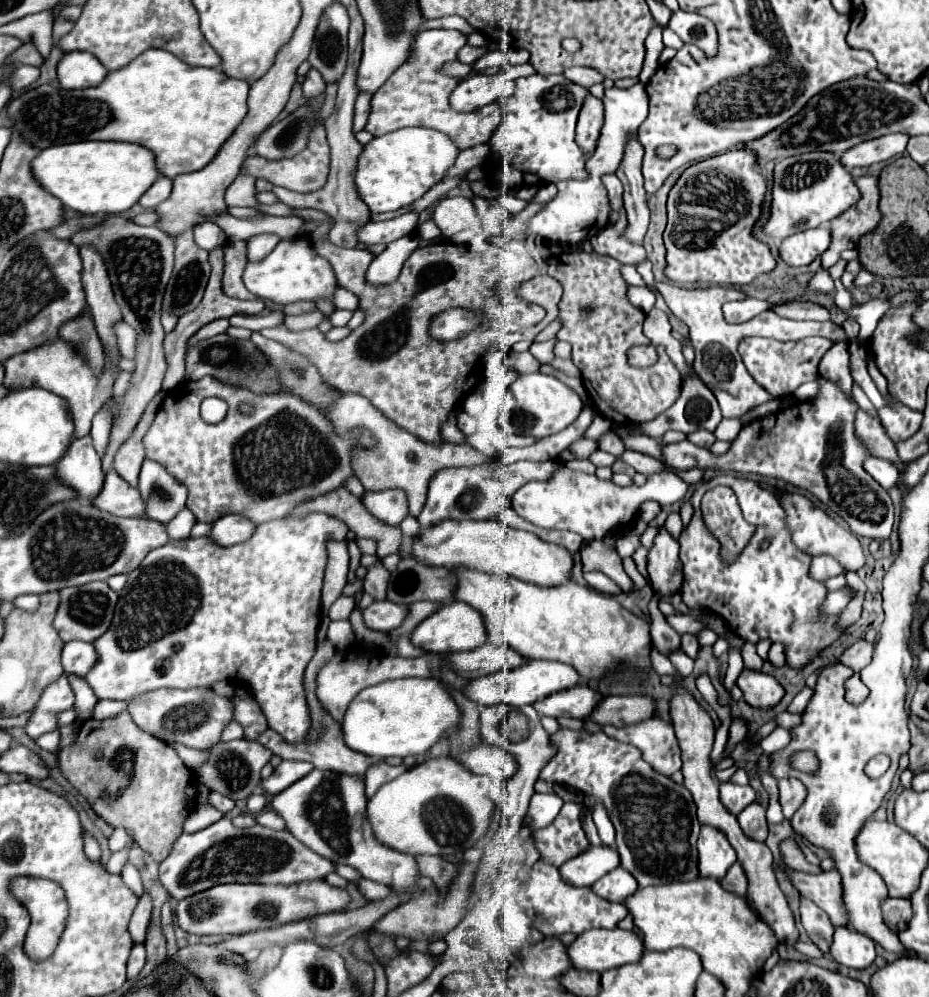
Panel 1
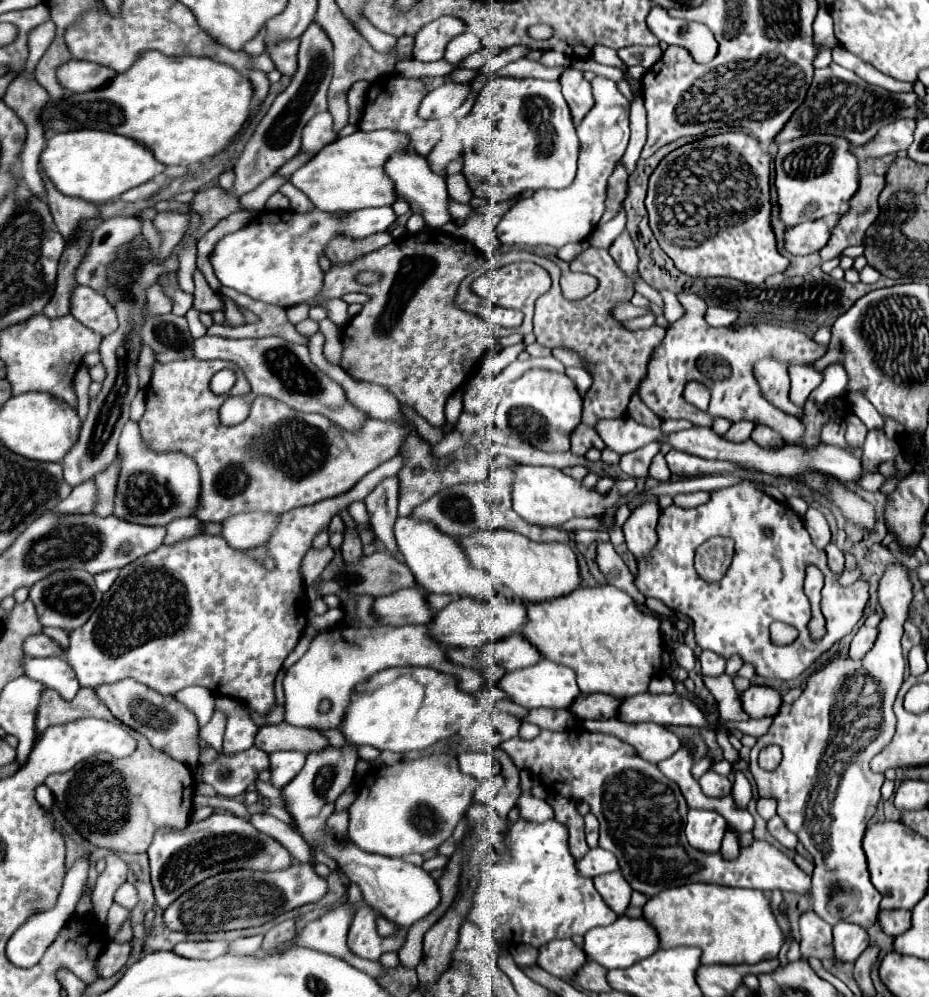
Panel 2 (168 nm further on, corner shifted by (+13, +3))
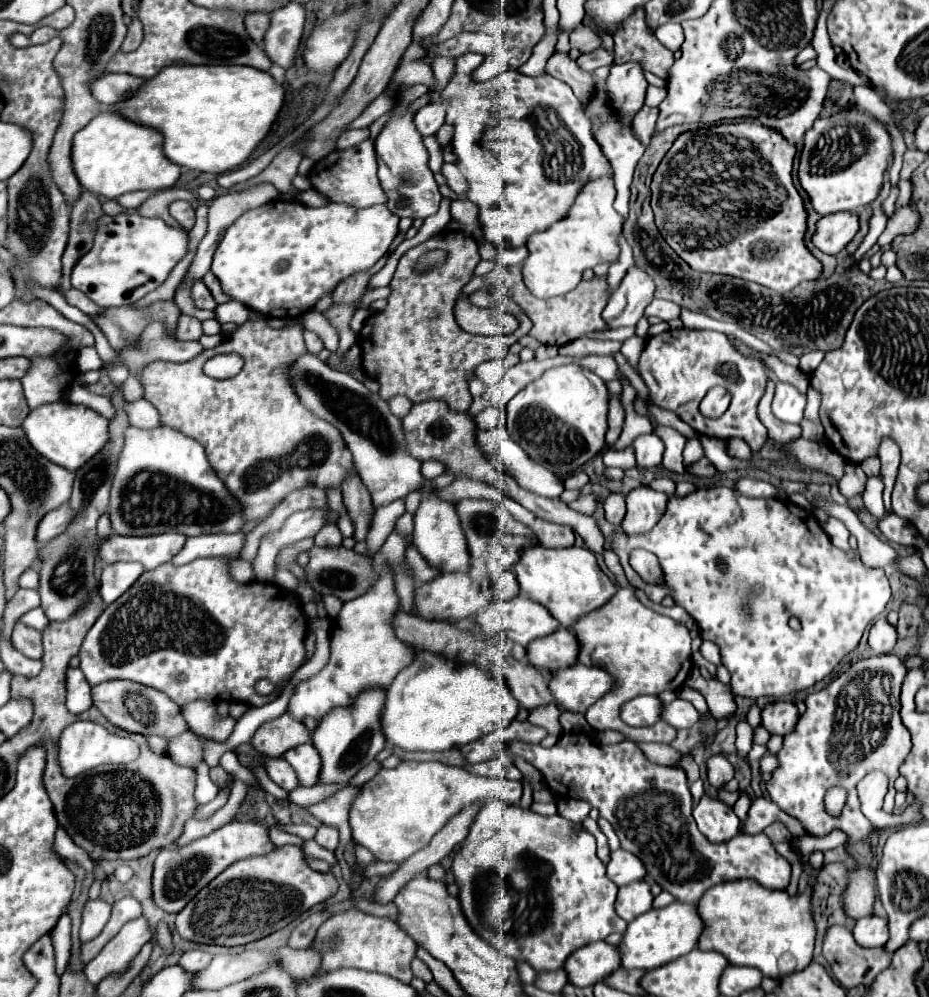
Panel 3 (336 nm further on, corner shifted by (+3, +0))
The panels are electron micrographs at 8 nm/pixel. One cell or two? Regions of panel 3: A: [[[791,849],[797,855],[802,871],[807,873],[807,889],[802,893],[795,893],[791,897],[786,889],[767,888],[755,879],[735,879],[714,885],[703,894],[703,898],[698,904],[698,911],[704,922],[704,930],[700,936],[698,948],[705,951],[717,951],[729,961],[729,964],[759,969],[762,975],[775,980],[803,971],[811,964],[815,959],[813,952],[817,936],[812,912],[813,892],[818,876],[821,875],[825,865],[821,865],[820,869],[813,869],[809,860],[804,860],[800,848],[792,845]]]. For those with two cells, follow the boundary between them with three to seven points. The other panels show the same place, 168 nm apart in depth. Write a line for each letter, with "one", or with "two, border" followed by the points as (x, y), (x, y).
A: one

